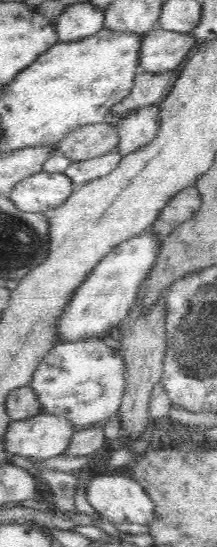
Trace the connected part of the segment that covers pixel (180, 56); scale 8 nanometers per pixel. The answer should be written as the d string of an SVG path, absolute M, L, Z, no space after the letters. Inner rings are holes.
M155 28L145 33L140 47L139 67L142 73L164 73L181 66L196 44L194 35Z

